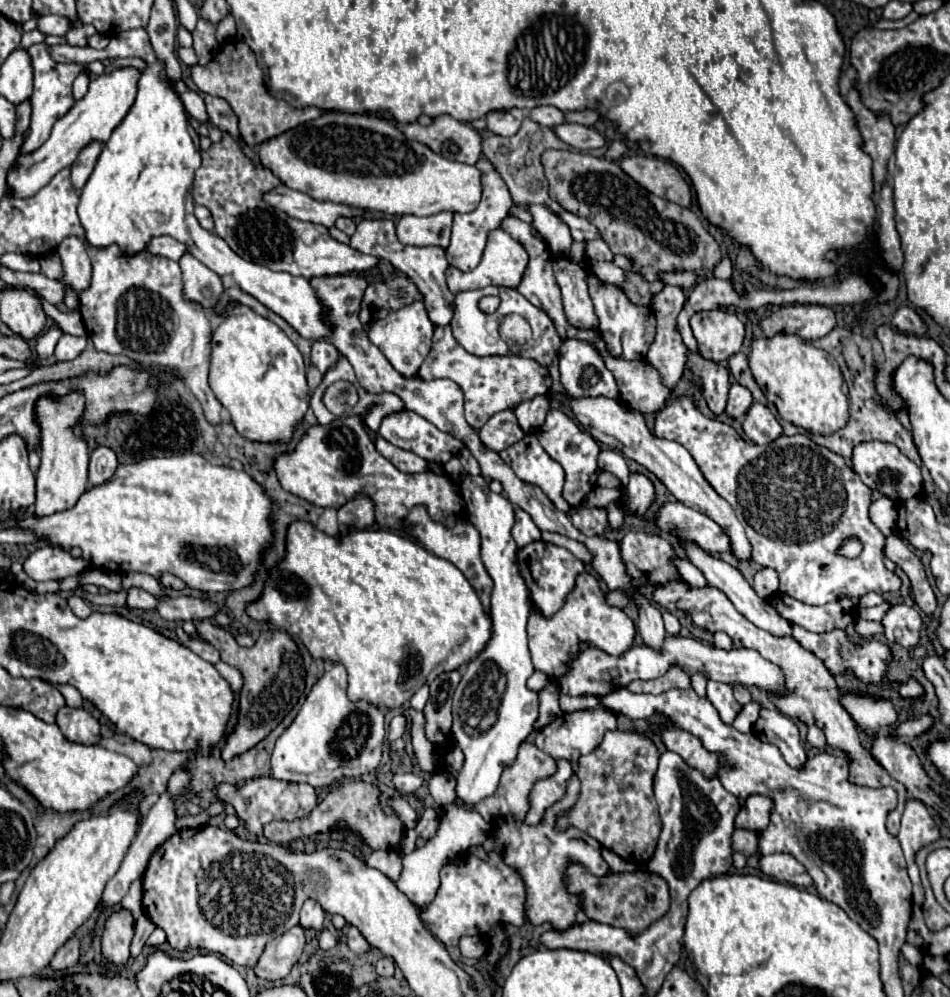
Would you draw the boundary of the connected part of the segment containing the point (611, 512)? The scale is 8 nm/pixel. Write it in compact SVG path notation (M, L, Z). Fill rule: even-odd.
M618 501L608 505L608 519L610 519L610 527L612 529L620 529L624 525L624 511L620 509Z

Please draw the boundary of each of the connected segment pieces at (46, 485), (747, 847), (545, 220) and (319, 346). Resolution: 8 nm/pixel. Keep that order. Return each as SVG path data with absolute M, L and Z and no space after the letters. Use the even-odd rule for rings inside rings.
M82 391L54 397L42 395L34 403L34 417L40 427L40 459L42 465L36 473L36 515L52 515L76 505L76 499L88 489L88 443L80 431L80 417L84 415Z
M736 829L734 835L732 835L732 847L734 847L734 851L740 851L740 853L744 853L746 857L750 857L750 855L754 855L756 849L758 849L758 837L760 837L758 831Z
M522 205L532 213L532 227L546 239L550 251L554 255L568 255L572 247L572 237L568 235L568 227L556 219L556 215L544 205Z
M314 341L310 361L324 373L324 371L328 371L328 367L332 367L332 363L336 363L336 355L340 355L340 353L330 341Z

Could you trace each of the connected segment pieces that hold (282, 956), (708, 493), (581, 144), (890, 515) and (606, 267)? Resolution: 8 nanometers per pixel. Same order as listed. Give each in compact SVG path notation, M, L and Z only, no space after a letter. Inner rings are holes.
M300 925L292 927L290 931L286 931L280 937L272 939L272 943L268 943L268 947L264 949L264 955L260 957L260 961L254 967L256 975L266 981L276 981L276 979L286 977L290 973L292 965L302 955L304 943L306 943L306 933Z
M546 393L546 395L536 395L528 401L522 401L518 403L512 411L518 419L518 425L524 433L530 433L534 431L536 427L540 427L546 419L546 413L550 409L550 403L552 399L558 399L562 401L572 413L574 417L578 419L578 423L584 427L586 433L590 433L596 441L612 447L612 449L618 449L622 451L626 457L638 461L640 465L644 465L648 471L652 471L664 485L666 489L680 501L684 503L686 507L690 509L696 509L700 513L706 513L710 519L714 519L720 527L724 527L726 535L730 537L732 541L732 553L736 559L740 561L746 561L750 559L752 555L752 547L746 539L746 533L744 533L744 527L742 523L736 519L732 507L728 501L724 501L714 489L712 485L704 479L704 475L700 473L696 461L692 459L692 455L676 441L666 441L666 439L658 439L654 433L648 431L646 423L644 423L644 415L640 411L632 411L630 407L626 407L624 403L616 401L616 399L608 399L608 397L570 397L568 393Z
M562 123L552 127L552 131L570 147L586 151L586 149L596 149L604 147L604 137L594 129L594 127L584 127L576 123Z
M878 497L870 503L868 509L868 517L870 521L888 537L896 531L896 517L898 517L898 507L896 503L892 503L892 499L888 497Z
M588 257L586 263L590 263L590 271L594 275L598 275L598 279L602 279L606 283L612 283L612 285L620 285L620 287L624 285L626 273L620 267L612 265L610 261L596 261L596 259L590 259Z

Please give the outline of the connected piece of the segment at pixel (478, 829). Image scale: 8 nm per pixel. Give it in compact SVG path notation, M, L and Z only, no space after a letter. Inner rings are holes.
M446 805L440 827L438 827L438 835L434 839L430 839L424 847L416 849L414 853L404 855L404 861L402 861L404 867L402 867L400 879L396 881L396 887L416 907L424 907L424 903L428 903L428 899L434 899L434 895L440 887L440 867L444 863L468 853L468 849L482 845L488 839L488 831L490 831L490 823L486 823L476 811L466 811L456 805Z

